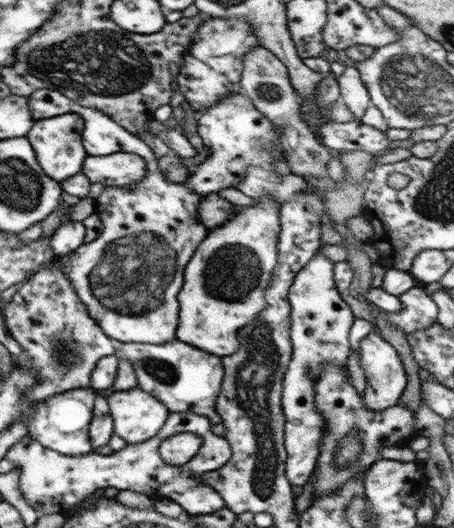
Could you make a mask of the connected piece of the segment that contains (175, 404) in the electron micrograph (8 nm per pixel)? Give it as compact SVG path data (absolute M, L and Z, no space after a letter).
M175 339L164 344L119 343L115 340L112 346L113 356L117 360L127 360L132 365L139 389L160 400L169 413L192 412L204 416L210 422L211 432L222 436L224 424L215 410L222 383L222 358L191 348L189 344Z

